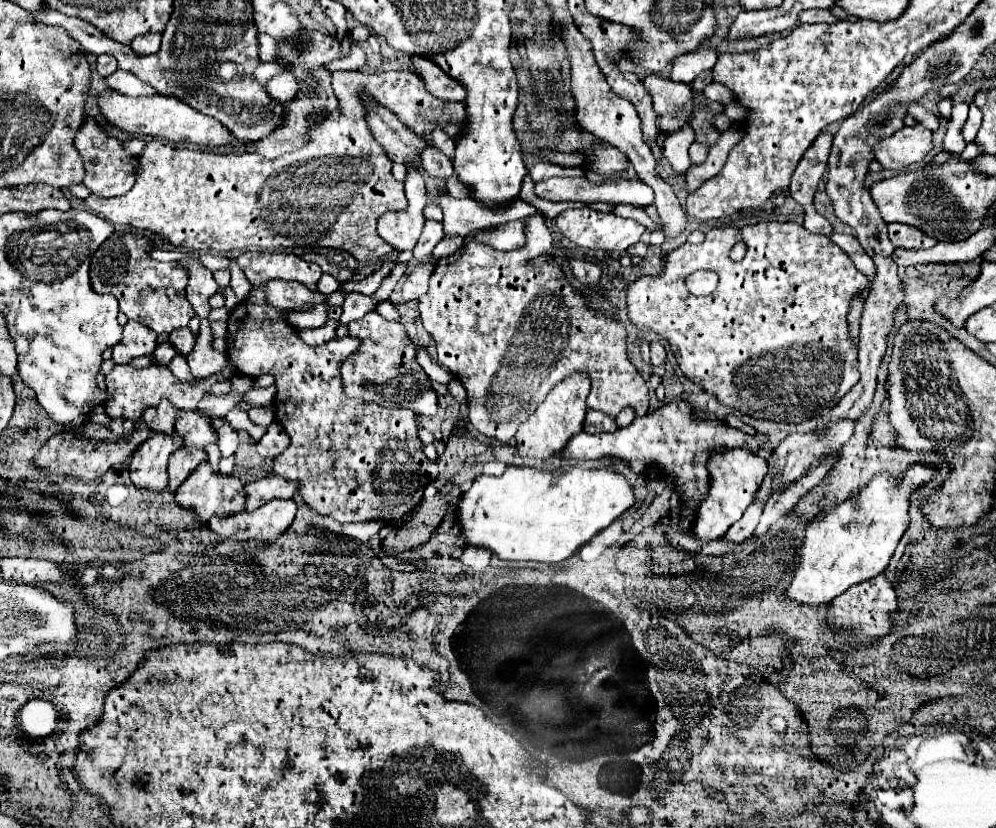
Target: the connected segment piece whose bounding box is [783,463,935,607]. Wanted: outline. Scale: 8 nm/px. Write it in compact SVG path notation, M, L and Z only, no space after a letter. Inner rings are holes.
M921 463L911 465L901 479L885 471L877 473L857 497L843 501L819 519L813 519L805 531L799 565L793 571L791 583L783 597L795 603L817 607L833 601L851 585L881 575L909 525L909 495L933 475L935 467Z

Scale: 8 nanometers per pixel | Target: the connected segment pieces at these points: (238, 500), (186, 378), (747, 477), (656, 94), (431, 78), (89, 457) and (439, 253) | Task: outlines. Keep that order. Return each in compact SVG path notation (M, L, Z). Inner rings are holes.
M203 461L199 465L199 469L195 473L191 473L191 477L177 489L175 501L183 509L191 509L201 523L207 523L213 515L227 517L227 515L239 513L243 509L243 505L245 505L243 487L245 487L245 483L239 481L237 477L223 477L221 473L213 473L211 465L207 461Z
M181 355L173 357L173 361L167 365L167 369L171 369L171 373L173 373L179 381L183 381L183 383L187 383L187 385L197 385L197 383L199 383L199 379L191 375L189 365L187 365L187 359L181 357Z
M731 449L731 453L725 451L723 455L713 455L707 463L707 469L711 477L709 495L699 507L699 515L693 529L693 535L699 539L701 545L713 539L721 539L727 533L727 529L743 517L747 505L751 505L753 501L755 491L759 489L759 483L767 475L767 461L763 457L751 455L745 449Z
M649 75L643 79L647 91L653 95L653 107L667 107L673 113L661 117L661 129L665 133L681 129L693 117L693 93L687 83L677 83L671 79Z
M411 57L411 63L415 67L415 73L419 73L423 77L425 89L441 99L441 101L463 101L465 99L465 89L461 83L457 83L455 79L451 79L447 73L443 73L443 69L439 65L435 65L431 59L427 57Z
M137 423L135 431L131 433L131 439L127 443L123 443L121 439L119 441L109 441L109 443L93 443L93 441L85 441L85 439L79 439L79 437L65 437L63 433L57 433L53 435L43 447L41 451L33 457L33 465L37 469L49 469L57 475L65 475L65 477L75 477L79 481L97 481L101 479L109 467L117 465L117 463L123 463L131 457L131 453L139 447L139 443L143 443L147 437L151 435L151 431L147 429L147 425L141 425Z
M443 237L443 241L441 241L441 243L435 247L435 251L433 251L433 257L435 257L435 259L447 257L447 255L455 253L461 245L463 245L463 239L459 239L459 237Z

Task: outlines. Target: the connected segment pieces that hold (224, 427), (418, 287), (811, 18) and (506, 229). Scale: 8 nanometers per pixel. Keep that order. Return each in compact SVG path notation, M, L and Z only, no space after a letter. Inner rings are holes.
M213 419L211 421L215 433L217 433L217 445L219 445L219 453L221 457L229 457L235 453L237 445L239 445L239 439L237 439L237 433L229 427L227 421L223 419Z
M429 263L419 265L403 283L401 287L401 297L403 301L413 301L417 297L421 297L427 289L429 289L429 277L431 277L431 269Z
M807 9L799 15L799 21L801 23L833 23L837 19L825 9Z
M509 221L503 225L497 225L493 229L485 229L479 231L475 237L467 237L467 241L479 241L483 245L491 245L493 249L501 249L501 251L511 251L511 249L519 249L525 245L525 221Z

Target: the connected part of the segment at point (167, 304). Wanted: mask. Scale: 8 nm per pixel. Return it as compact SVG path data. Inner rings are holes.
M113 233L93 255L91 259L91 287L97 293L109 293L113 297L117 297L119 301L119 311L127 315L127 319L133 321L141 321L141 325L147 325L151 331L159 333L171 333L179 327L185 327L195 311L191 307L191 303L185 297L185 287L187 287L187 271L177 267L175 263L157 263L149 257L149 249L151 249L151 241L135 235L135 233Z

